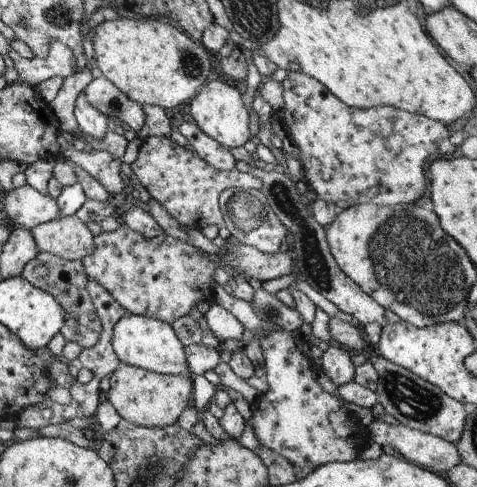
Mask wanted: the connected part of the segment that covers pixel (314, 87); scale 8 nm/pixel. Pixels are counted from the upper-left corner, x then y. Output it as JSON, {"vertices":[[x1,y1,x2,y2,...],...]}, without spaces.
{"vertices":[[290,71,286,79,281,83,283,87,283,106,280,111,276,113,278,121,285,129,286,135,291,139,293,144,298,146,301,153,301,163,304,169,304,182,312,188,318,198,324,199,329,202,337,203,338,201,346,201,350,205,358,205,359,203,373,203,383,206,396,206,396,205,410,205,419,200,426,191,426,164,435,159,441,159,442,156,450,156,455,152,456,144,452,144,450,132,442,122,427,118,426,116,410,113,389,105,382,107,373,107,367,110,352,109,346,104,343,104,338,98,335,98,318,80,311,78,309,75,303,73]]}

